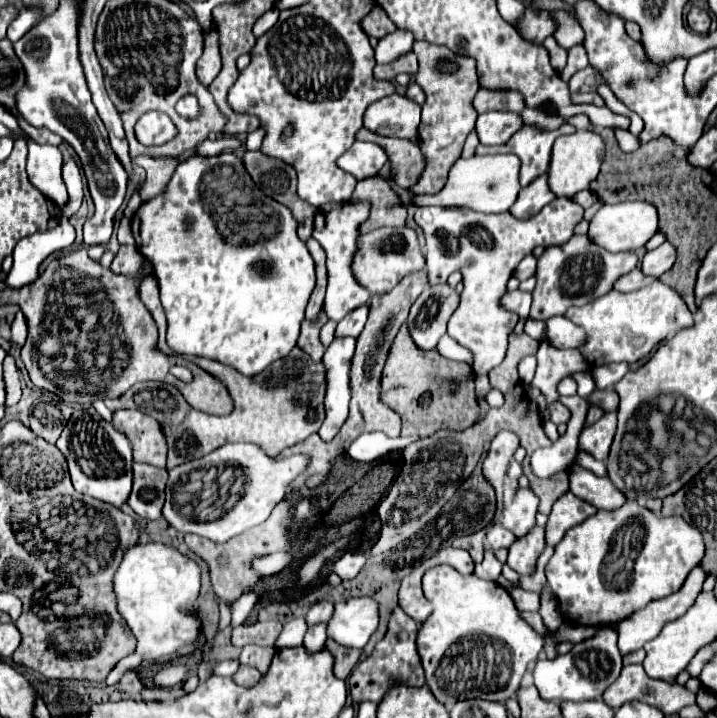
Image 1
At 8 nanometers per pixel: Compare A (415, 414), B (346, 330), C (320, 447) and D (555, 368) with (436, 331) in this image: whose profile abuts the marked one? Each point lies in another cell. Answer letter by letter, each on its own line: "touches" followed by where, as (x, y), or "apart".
A: touches (414, 342)
B: apart
C: touches (414, 302)
D: apart

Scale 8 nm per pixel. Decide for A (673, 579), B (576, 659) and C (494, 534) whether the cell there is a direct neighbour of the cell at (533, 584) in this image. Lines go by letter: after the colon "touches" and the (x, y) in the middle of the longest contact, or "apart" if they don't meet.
A: touches (545, 566)
B: apart
C: apart

